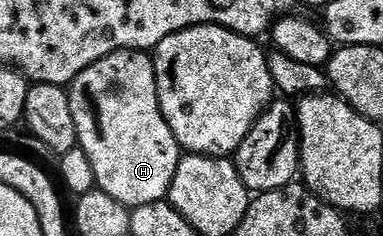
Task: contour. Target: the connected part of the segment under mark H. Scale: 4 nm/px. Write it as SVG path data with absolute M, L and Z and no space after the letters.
M121 49L111 53L105 59L85 67L85 71L81 71L81 75L71 82L69 92L73 123L77 123L78 148L83 149L85 155L89 155L89 163L93 163L96 186L132 211L163 201L170 194L173 175L177 175L181 150L159 106L152 54L137 49Z

